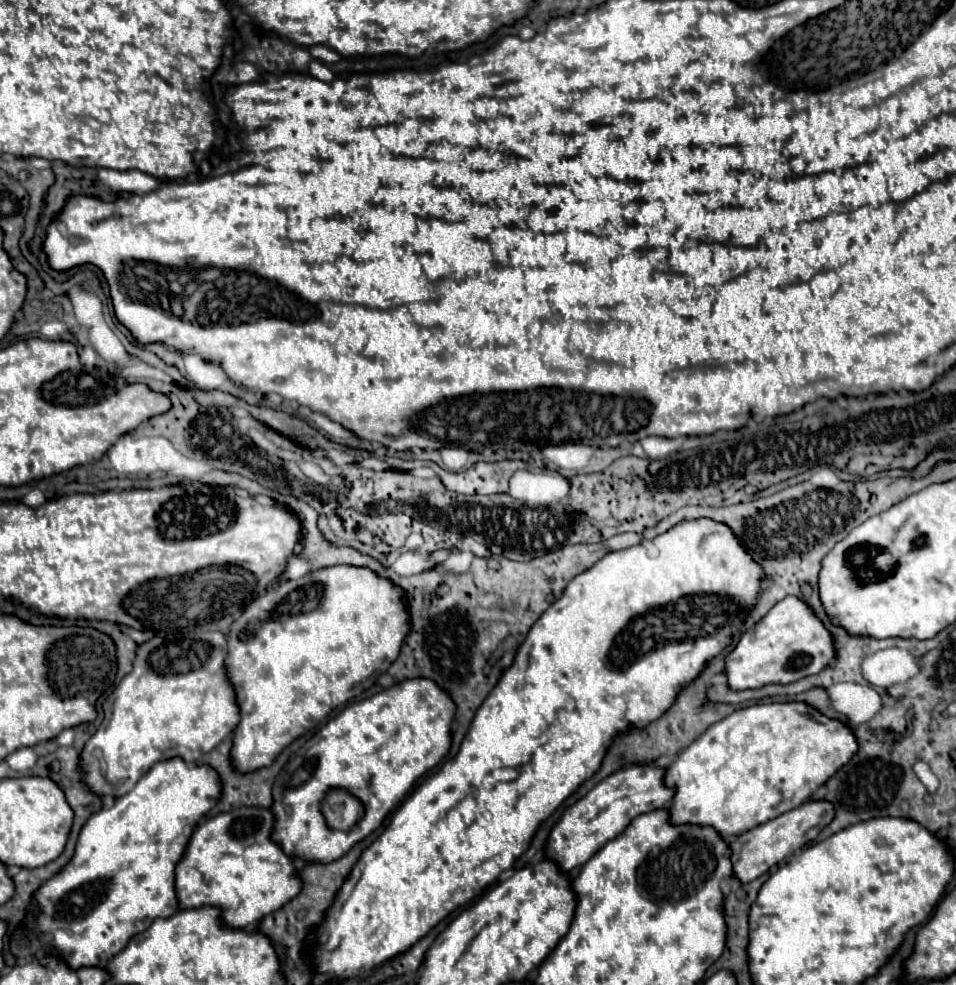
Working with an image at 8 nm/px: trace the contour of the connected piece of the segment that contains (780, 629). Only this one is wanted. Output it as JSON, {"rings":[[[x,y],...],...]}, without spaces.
{"rings":[[[798,597],[778,601],[752,631],[744,631],[736,647],[724,657],[724,673],[732,691],[760,689],[768,683],[788,685],[820,673],[834,663],[832,635],[824,629],[812,609]]]}

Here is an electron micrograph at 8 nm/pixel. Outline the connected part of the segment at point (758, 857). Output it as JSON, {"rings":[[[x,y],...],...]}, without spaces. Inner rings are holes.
{"rings":[[[806,801],[800,807],[768,821],[762,823],[742,835],[736,837],[736,841],[732,841],[728,847],[732,849],[732,869],[734,875],[742,881],[742,883],[750,883],[756,877],[764,875],[770,867],[774,867],[776,863],[780,863],[782,859],[786,859],[788,855],[792,855],[794,851],[802,849],[806,843],[814,841],[818,837],[818,833],[832,821],[834,817],[834,807],[828,801]]]}

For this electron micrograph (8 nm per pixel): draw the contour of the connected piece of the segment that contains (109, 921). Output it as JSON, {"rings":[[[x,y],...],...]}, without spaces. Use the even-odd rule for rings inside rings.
{"rings":[[[182,759],[156,763],[126,795],[110,809],[94,813],[82,827],[76,851],[68,865],[34,891],[38,903],[38,935],[52,937],[52,953],[70,969],[104,967],[140,931],[148,929],[156,917],[170,917],[178,911],[174,893],[174,867],[184,853],[184,845],[196,823],[220,799],[220,779],[208,765],[188,765]]]}

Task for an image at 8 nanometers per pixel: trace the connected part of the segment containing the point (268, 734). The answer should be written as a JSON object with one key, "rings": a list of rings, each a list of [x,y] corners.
{"rings":[[[336,565],[318,569],[296,581],[282,583],[280,591],[252,601],[226,635],[228,653],[224,669],[228,683],[236,689],[240,709],[240,723],[234,729],[230,749],[232,769],[236,773],[252,773],[270,767],[284,747],[322,723],[330,711],[356,697],[356,685],[368,685],[372,675],[384,673],[398,657],[408,631],[408,607],[402,589],[366,567]]]}

